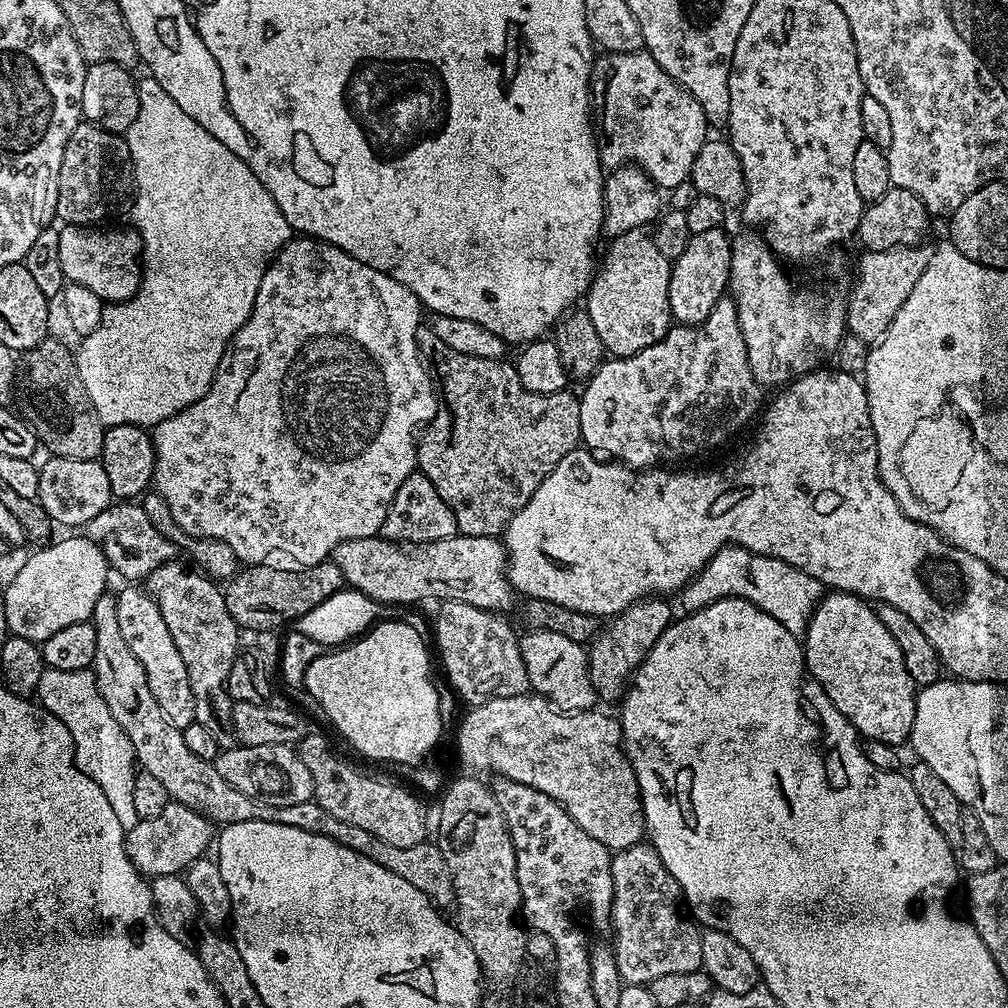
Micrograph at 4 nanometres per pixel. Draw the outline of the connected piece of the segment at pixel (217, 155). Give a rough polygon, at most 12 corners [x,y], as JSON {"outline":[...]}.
{"outline":[[156,80],[136,89],[140,288],[74,359],[98,418],[206,394],[293,239]]}

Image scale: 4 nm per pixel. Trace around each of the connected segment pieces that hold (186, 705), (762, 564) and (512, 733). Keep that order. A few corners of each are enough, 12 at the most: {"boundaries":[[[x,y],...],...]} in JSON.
{"boundaries":[[[143,587],[115,593],[118,627],[175,728],[196,723],[186,662]],[[718,550],[680,589],[689,613],[737,596],[800,638],[824,585],[778,558]],[[542,696],[467,709],[465,769],[558,802],[602,846],[645,839],[615,715]]]}

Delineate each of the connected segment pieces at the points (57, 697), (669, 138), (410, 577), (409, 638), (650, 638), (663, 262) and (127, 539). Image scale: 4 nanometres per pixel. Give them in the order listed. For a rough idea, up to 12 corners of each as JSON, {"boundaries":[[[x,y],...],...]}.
{"boundaries":[[[45,667],[36,696],[70,730],[76,765],[102,786],[124,829],[134,746],[91,668]],[[646,50],[604,52],[592,108],[605,169],[660,190],[692,175],[702,106]],[[377,534],[330,559],[381,606],[512,604],[494,536],[405,546]],[[381,619],[310,662],[303,691],[372,760],[440,740],[420,630]],[[664,598],[636,600],[587,645],[601,701],[623,701],[673,623]],[[648,228],[611,241],[586,311],[609,357],[673,327],[670,261]],[[113,502],[86,526],[113,573],[140,582],[177,559],[143,506]]]}

